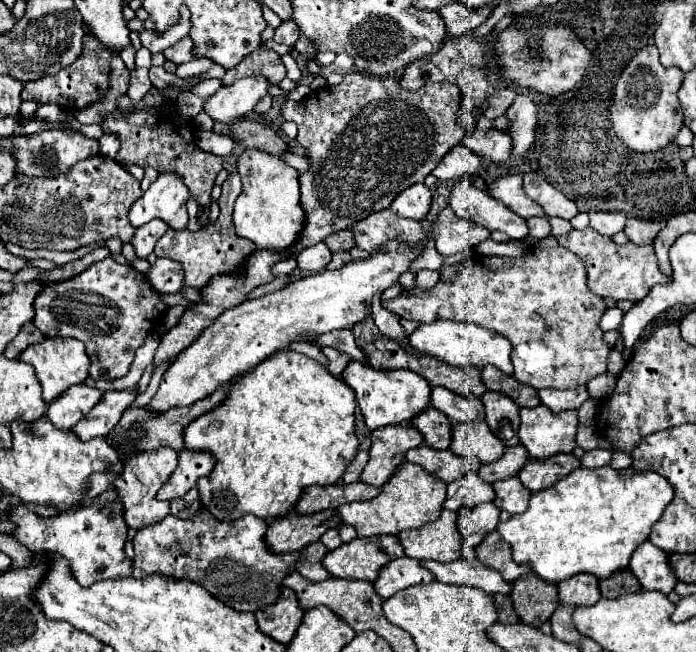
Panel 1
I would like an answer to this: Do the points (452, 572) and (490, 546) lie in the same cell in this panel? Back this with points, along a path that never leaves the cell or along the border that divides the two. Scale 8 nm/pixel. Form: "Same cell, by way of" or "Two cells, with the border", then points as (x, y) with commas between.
Two cells, with the border (477, 558), (478, 560), (480, 560), (480, 562), (482, 562), (482, 564), (484, 564), (484, 566), (497, 570), (506, 582), (512, 583)

